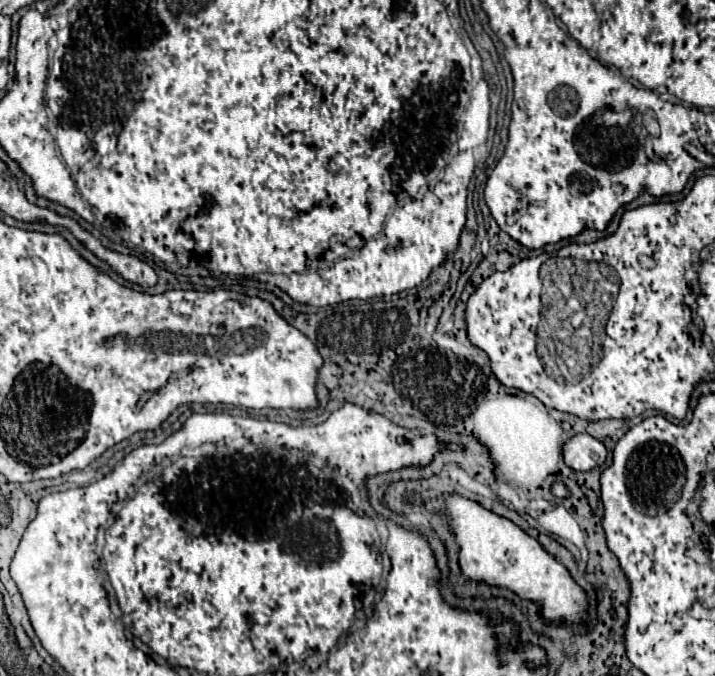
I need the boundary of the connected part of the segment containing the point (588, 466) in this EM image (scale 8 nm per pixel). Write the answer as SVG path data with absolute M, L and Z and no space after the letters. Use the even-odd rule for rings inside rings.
M581 433L571 437L563 447L565 463L575 471L591 471L601 467L607 459L607 449L595 437Z

